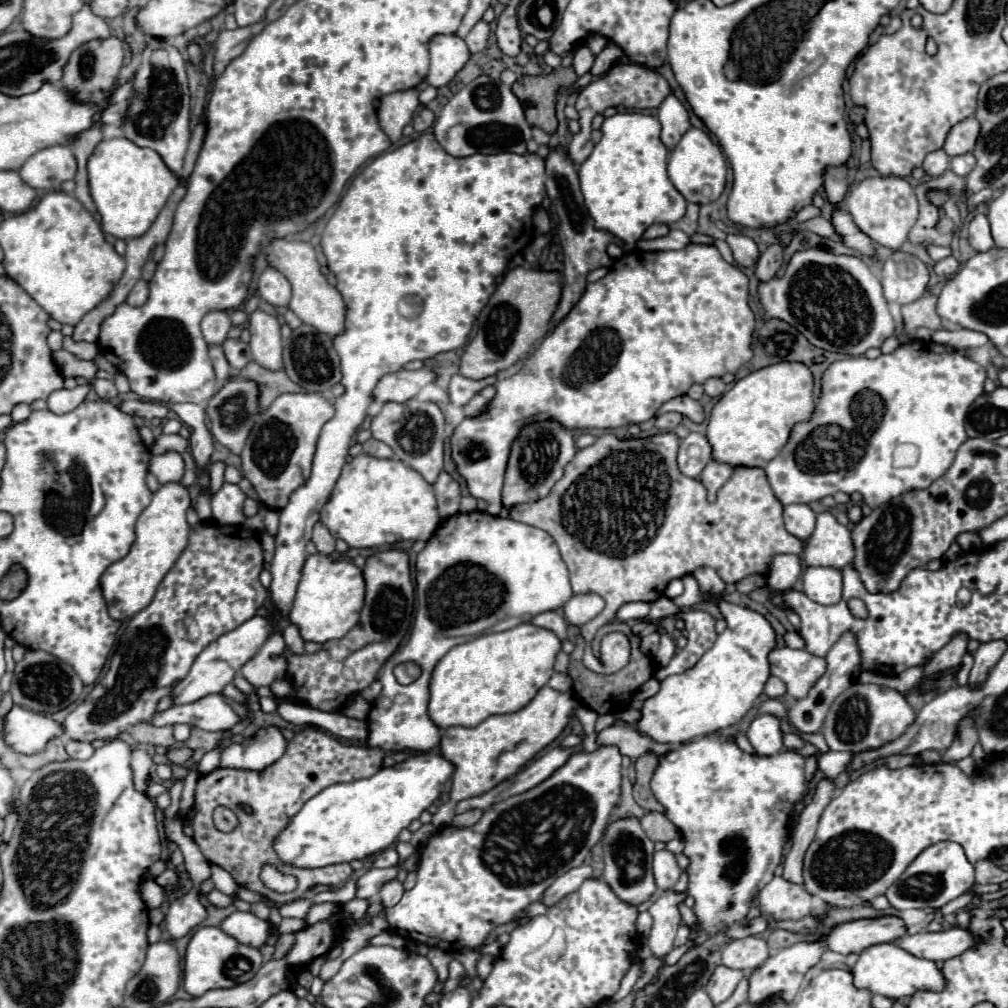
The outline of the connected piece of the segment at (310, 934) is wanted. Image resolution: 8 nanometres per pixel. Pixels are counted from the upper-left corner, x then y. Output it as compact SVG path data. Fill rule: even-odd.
M318 922L314 926L306 926L304 930L296 932L296 942L288 952L288 964L290 966L308 966L314 958L324 956L330 952L332 940L336 934L332 932L330 922Z

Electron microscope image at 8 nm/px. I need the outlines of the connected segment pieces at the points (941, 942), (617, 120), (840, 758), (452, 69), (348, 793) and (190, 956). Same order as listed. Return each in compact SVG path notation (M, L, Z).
M952 926L942 932L918 932L918 934L906 936L898 940L898 946L918 958L944 962L974 948L978 940L980 938L974 936L968 928Z
M622 112L604 120L602 124L602 140L594 146L592 154L580 164L580 188L584 194L584 204L588 214L594 218L594 226L598 230L606 230L616 238L624 240L624 250L632 250L636 242L642 238L644 230L652 224L674 224L686 212L686 198L674 188L666 172L668 150L662 146L658 138L660 126L658 118L642 112Z
M828 752L822 754L818 760L818 768L824 772L828 778L836 778L840 772L844 772L846 764L854 758L854 752Z
M434 36L430 40L430 72L426 82L434 88L446 86L464 68L468 58L470 50L460 36Z
M418 752L390 768L380 768L370 778L332 784L304 804L274 842L274 850L282 862L298 868L352 862L382 852L394 844L400 830L408 828L440 796L452 772L454 764L442 754Z
M198 928L188 942L184 958L184 990L190 996L202 996L214 988L230 988L254 978L262 966L262 954L258 948L236 942L220 928Z

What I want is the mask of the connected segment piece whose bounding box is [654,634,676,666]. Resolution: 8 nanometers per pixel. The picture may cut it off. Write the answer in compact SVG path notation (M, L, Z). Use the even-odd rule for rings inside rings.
M660 634L660 640L662 640L662 658L654 658L654 662L658 666L666 666L670 662L670 658L674 656L676 644L674 644L674 640L670 636L664 636L664 634Z

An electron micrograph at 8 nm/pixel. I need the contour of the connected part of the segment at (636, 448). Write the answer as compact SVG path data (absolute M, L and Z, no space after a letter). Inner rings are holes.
M666 432L666 434L658 434L654 438L648 438L648 440L636 440L636 438L630 438L630 440L620 440L616 438L614 434L602 434L592 446L588 448L582 448L576 452L574 460L564 468L564 476L554 484L554 488L550 490L550 494L546 498L540 498L536 502L530 502L530 504L518 504L510 510L510 518L514 518L516 522L524 522L524 524L530 524L530 526L536 526L536 528L542 528L546 530L558 544L560 552L562 552L562 558L570 570L570 582L572 582L572 590L574 594L586 594L586 592L596 592L600 594L604 600L606 600L606 606L604 610L590 622L584 624L584 630L580 628L586 644L592 642L594 638L594 632L608 624L614 616L616 616L616 610L626 604L626 602L654 602L658 600L662 594L664 594L664 588L670 580L674 578L682 578L686 574L692 574L698 566L710 566L714 570L718 570L720 578L726 582L726 584L736 584L740 582L742 578L746 576L754 576L754 574L762 574L766 576L770 572L770 564L772 564L772 558L778 556L778 554L800 554L802 548L804 548L804 542L796 536L792 536L786 528L784 528L784 520L782 520L782 504L778 502L778 498L774 496L768 480L766 480L766 474L762 468L734 468L734 474L730 476L730 480L718 490L716 498L714 500L708 500L708 492L706 488L702 486L700 480L694 480L694 478L684 478L676 466L676 452L678 452L678 436L672 434L672 432ZM656 514L662 514L664 520L662 520L662 526L656 524Z

